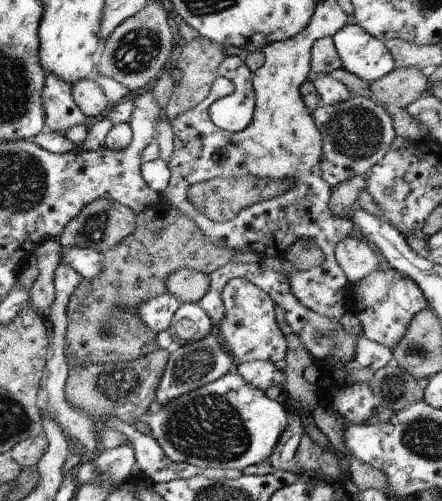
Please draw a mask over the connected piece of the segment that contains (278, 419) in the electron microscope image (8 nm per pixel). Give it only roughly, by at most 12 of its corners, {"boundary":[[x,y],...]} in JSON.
{"boundary":[[234,370],[142,417],[171,461],[243,470],[285,407]]}

